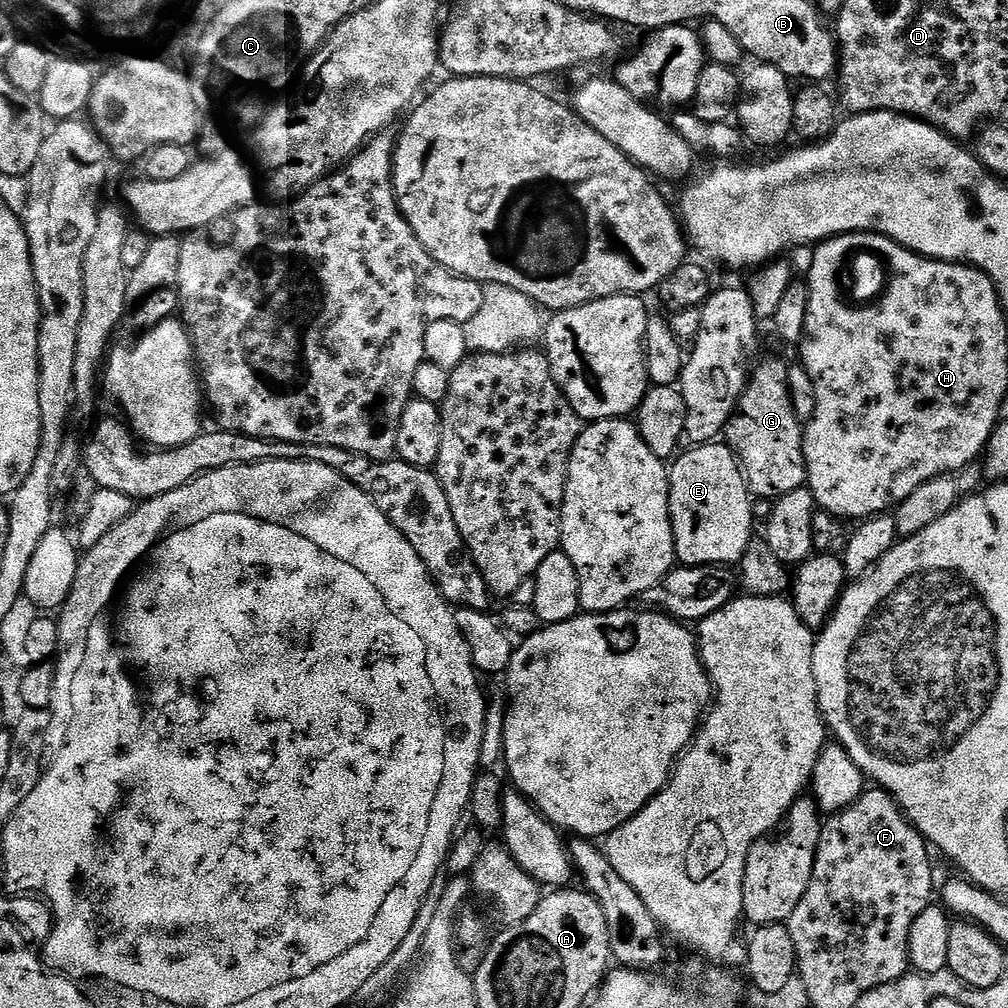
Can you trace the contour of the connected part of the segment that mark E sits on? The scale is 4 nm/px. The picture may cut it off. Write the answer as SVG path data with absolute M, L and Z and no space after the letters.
M713 442L681 451L670 468L668 497L676 559L681 565L689 568L739 565L746 546L754 539L754 500L740 470L740 461L727 443Z

